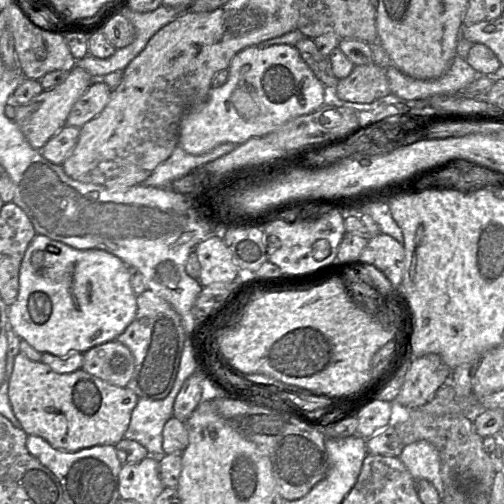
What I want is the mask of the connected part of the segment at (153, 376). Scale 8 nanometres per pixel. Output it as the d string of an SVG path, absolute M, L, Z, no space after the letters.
M146 289L137 296L134 320L116 340L128 347L134 357L134 373L126 387L139 398L165 398L176 379L185 342L185 330L179 314L168 302Z

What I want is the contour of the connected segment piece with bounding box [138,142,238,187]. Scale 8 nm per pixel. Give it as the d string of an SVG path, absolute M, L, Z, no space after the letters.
M229 142L219 145L205 154L191 155L178 144L172 154L160 163L142 184L138 185L170 187L174 181L231 152L237 146L238 144Z

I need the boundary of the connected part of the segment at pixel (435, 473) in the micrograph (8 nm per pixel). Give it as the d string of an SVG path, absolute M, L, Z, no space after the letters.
M419 440L405 445L399 458L415 480L425 479L435 487L443 503L441 458L436 447L426 440Z

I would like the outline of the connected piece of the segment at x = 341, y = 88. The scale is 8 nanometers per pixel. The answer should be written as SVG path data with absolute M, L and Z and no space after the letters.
M374 63L354 66L351 73L340 79L336 86L337 97L343 101L367 104L391 93L386 69Z

